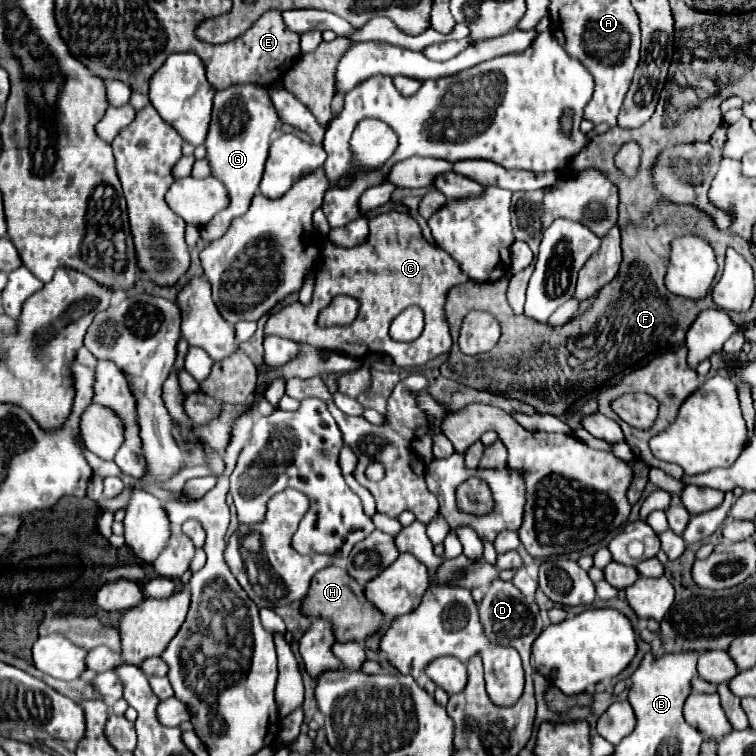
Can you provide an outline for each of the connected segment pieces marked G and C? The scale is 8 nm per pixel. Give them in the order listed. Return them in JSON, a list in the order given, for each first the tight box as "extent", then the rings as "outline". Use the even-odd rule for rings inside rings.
[{"extent":[200,84,278,242],"outline":[[[242,84],[216,92],[212,120],[204,146],[212,176],[222,180],[222,184],[226,186],[230,204],[222,212],[218,212],[214,220],[210,220],[200,228],[202,240],[206,242],[218,240],[226,232],[230,220],[242,216],[248,210],[264,172],[264,162],[268,158],[268,148],[270,148],[270,134],[274,132],[276,124],[278,124],[278,114],[270,102],[266,88],[256,84]]]},{"extent":[264,212,468,368],"outline":[[[384,212],[368,220],[370,234],[368,240],[354,248],[340,248],[332,242],[324,242],[320,266],[316,272],[316,286],[310,304],[292,302],[270,314],[264,332],[290,338],[296,342],[314,344],[316,348],[344,352],[354,358],[364,358],[366,354],[388,354],[398,368],[410,368],[426,364],[452,348],[452,336],[448,332],[448,322],[444,316],[446,294],[452,286],[468,282],[460,264],[440,246],[430,244],[418,226],[418,222],[404,212]],[[338,294],[348,294],[358,300],[358,320],[348,326],[318,326],[318,316],[330,306],[332,298]],[[408,306],[420,306],[426,314],[424,332],[408,342],[398,344],[388,336],[390,322]]]}]

